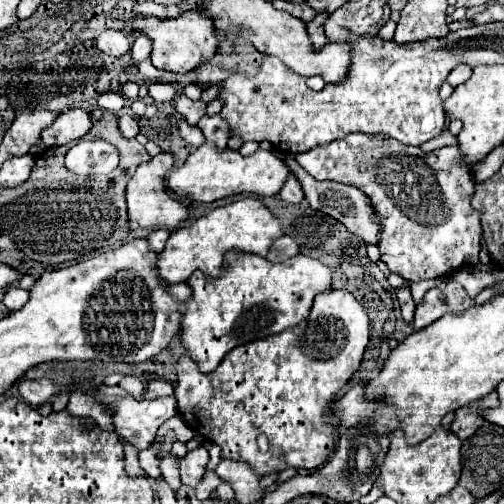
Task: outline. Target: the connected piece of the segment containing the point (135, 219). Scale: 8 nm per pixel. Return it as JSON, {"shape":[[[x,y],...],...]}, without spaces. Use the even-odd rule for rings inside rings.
{"shape":[[[161,152],[157,156],[153,156],[149,162],[141,164],[135,172],[135,176],[131,178],[131,182],[127,184],[127,212],[129,212],[129,222],[133,226],[141,226],[141,228],[153,228],[153,226],[165,226],[165,228],[177,228],[183,220],[189,218],[189,212],[183,204],[179,204],[177,200],[173,200],[167,194],[165,188],[165,176],[169,174],[173,166],[173,156],[169,152]]]}

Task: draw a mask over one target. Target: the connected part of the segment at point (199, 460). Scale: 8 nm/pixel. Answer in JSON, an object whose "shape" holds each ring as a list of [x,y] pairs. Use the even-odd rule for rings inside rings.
{"shape":[[[199,446],[195,450],[189,450],[187,456],[183,456],[183,460],[179,464],[181,466],[181,482],[185,486],[195,488],[195,484],[199,482],[199,478],[205,472],[207,460],[209,460],[209,452],[203,446]]]}

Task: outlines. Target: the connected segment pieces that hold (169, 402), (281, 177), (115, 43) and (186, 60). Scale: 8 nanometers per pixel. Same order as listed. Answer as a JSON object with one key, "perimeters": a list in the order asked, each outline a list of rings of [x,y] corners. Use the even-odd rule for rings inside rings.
{"perimeters":[[[[117,396],[111,404],[111,412],[117,434],[139,450],[145,450],[155,440],[157,428],[177,414],[177,400],[173,396],[155,400]]],[[[205,142],[195,152],[191,152],[181,168],[173,168],[167,184],[177,198],[189,198],[197,202],[213,202],[231,194],[257,194],[257,196],[275,196],[279,194],[289,168],[281,158],[269,150],[257,150],[251,156],[241,156],[237,150],[219,152],[213,144]]],[[[105,30],[97,38],[97,48],[109,56],[123,56],[131,50],[131,40],[117,30]]],[[[183,12],[177,18],[155,18],[155,16],[137,16],[131,14],[127,18],[121,18],[121,22],[127,24],[127,30],[137,34],[147,34],[153,42],[151,50],[151,62],[159,70],[169,72],[189,72],[195,70],[201,62],[209,60],[217,50],[217,36],[211,18],[207,18],[201,12]]]]}

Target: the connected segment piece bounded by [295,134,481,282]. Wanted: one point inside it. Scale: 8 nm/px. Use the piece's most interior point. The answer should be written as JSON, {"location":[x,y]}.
{"location":[405,185]}

